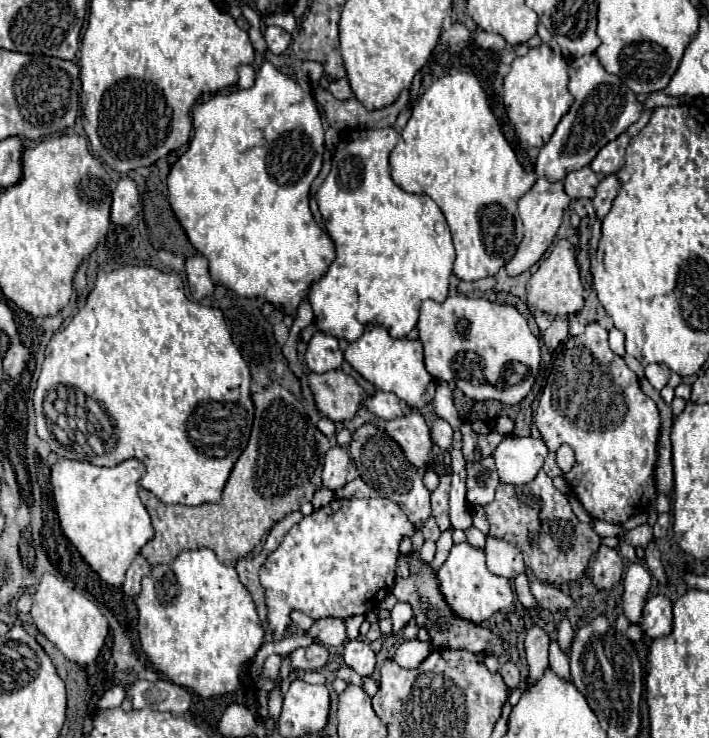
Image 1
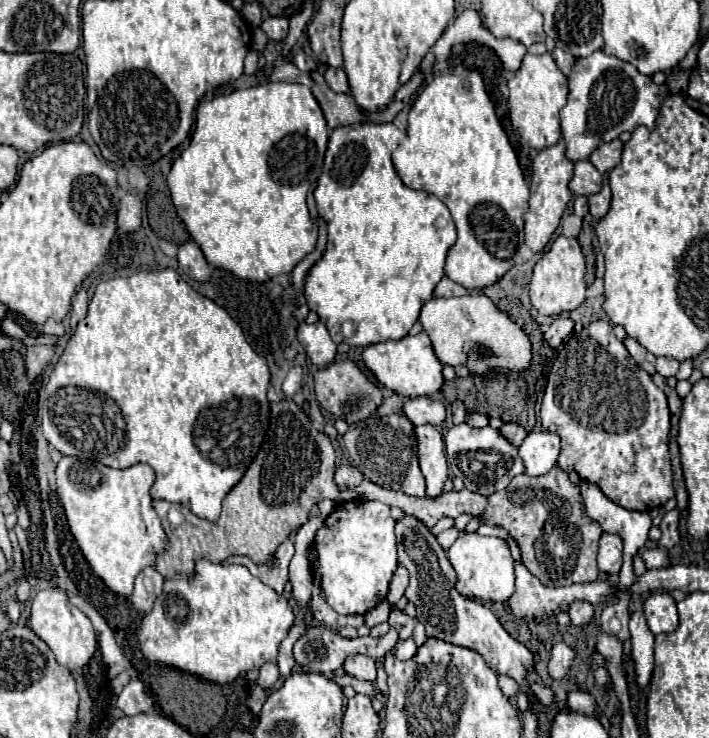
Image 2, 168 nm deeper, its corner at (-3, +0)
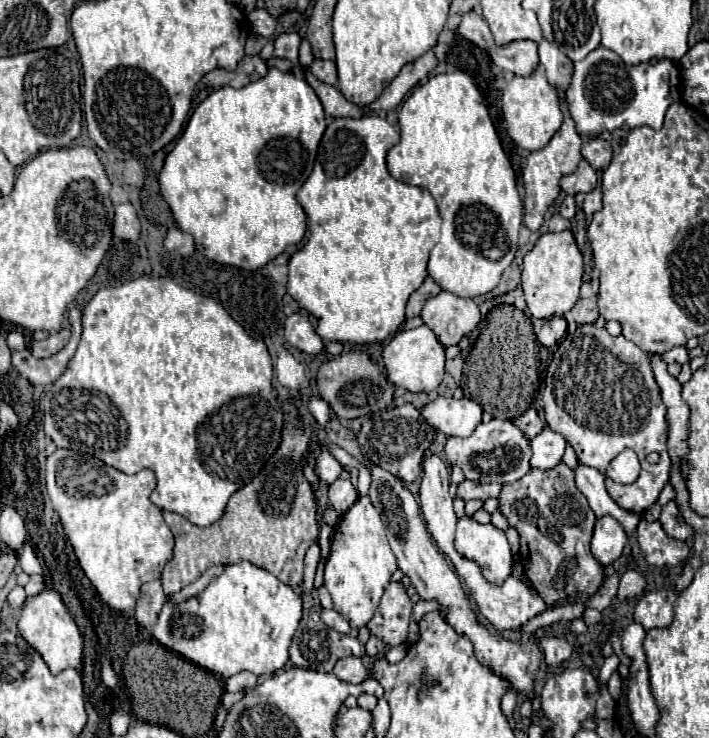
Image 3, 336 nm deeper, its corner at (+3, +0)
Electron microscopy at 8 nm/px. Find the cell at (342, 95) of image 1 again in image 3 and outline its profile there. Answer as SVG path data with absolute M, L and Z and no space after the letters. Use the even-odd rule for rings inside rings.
M314 60L314 64L310 66L310 72L324 84L330 84L330 86L338 84L336 64L330 62L330 60Z

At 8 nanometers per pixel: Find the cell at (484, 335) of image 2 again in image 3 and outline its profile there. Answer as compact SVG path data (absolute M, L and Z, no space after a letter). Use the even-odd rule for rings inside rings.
M440 292L424 304L420 318L436 334L440 344L448 348L456 346L462 338L470 338L482 316L474 298Z

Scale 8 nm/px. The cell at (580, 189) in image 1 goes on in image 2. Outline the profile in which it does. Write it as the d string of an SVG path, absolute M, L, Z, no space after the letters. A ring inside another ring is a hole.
M578 160L574 166L574 176L570 180L570 190L576 196L590 196L600 192L602 174L592 166L590 160Z

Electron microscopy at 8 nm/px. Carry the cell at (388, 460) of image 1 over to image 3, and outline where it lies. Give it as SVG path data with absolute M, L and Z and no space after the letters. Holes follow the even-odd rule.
M404 404L392 408L390 412L380 412L366 420L358 432L358 444L366 462L388 470L392 476L400 478L404 484L410 484L420 478L422 474L422 456L432 444L436 430L426 424L426 420L418 414L418 408L412 404Z

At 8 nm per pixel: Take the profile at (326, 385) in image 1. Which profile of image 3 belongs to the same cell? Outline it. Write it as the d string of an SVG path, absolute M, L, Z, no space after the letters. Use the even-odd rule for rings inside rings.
M348 352L328 360L320 366L316 382L320 398L324 398L330 404L332 412L338 418L362 418L386 408L392 402L392 384L380 374L378 366L364 352Z

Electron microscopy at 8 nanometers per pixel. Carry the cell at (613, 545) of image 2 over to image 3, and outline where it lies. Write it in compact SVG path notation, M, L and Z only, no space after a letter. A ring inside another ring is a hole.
M598 518L592 536L594 558L602 566L614 564L626 546L626 538L626 532L622 530L622 526L618 526L618 522L614 522L614 518Z

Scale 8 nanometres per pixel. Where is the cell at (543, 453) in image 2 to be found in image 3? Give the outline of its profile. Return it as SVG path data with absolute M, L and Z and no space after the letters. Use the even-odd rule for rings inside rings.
M544 428L538 436L534 436L530 440L530 448L532 448L530 466L548 470L548 468L554 468L556 464L560 464L566 442L564 442L562 434L552 432L550 428Z

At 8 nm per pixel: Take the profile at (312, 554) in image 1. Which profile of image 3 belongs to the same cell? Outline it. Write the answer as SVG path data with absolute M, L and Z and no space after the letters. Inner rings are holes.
M368 496L358 498L358 502L352 508L348 508L336 524L330 554L326 558L324 586L330 592L334 610L352 628L366 626L396 568L396 556L386 540L386 528L380 520L378 510L374 508Z

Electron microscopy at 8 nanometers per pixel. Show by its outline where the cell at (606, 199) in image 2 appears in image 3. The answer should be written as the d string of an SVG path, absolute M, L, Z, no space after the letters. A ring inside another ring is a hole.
M596 188L588 194L578 194L576 202L578 202L578 208L582 208L586 212L586 218L590 218L594 212L602 210L602 190Z

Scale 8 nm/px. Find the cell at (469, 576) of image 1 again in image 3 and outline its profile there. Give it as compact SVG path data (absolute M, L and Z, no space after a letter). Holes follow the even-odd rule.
M470 516L460 518L454 546L458 554L480 566L490 584L500 586L512 574L510 544L506 534L492 524L478 524Z

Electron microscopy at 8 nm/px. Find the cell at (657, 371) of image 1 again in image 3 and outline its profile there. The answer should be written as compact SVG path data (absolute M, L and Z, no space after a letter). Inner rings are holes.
M680 346L680 348L672 348L670 352L664 352L664 354L662 354L662 360L664 360L666 364L672 364L672 362L684 364L684 362L688 360L688 350L686 350L684 346Z

